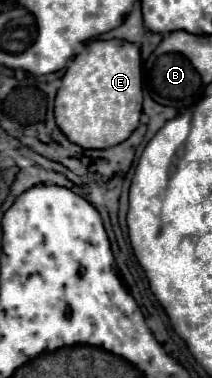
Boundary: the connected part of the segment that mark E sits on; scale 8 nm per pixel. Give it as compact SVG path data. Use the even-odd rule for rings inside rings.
M107 39L107 41L93 41L91 47L85 51L85 53L79 53L71 65L67 67L63 79L61 79L61 87L57 91L57 97L55 97L55 119L57 119L57 125L59 129L65 133L65 137L83 147L83 149L107 149L107 147L113 147L113 145L119 145L123 143L139 125L139 117L141 117L141 55L139 55L139 47L135 43L129 43L129 41L121 41L121 39Z

